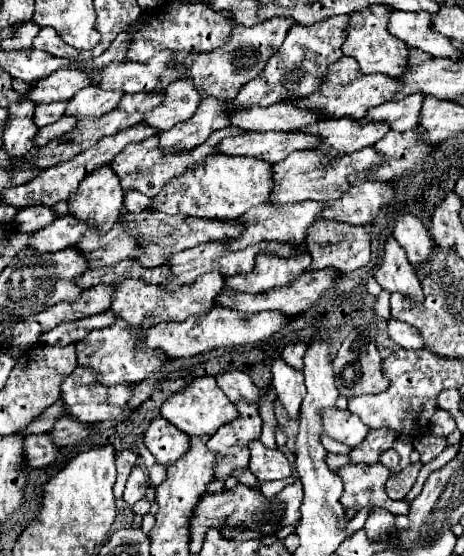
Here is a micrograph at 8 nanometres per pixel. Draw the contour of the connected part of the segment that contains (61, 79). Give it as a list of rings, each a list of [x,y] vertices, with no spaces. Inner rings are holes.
[[[62,68],[42,82],[36,82],[26,94],[34,104],[50,104],[70,100],[78,90],[90,86],[90,76],[82,68]]]

